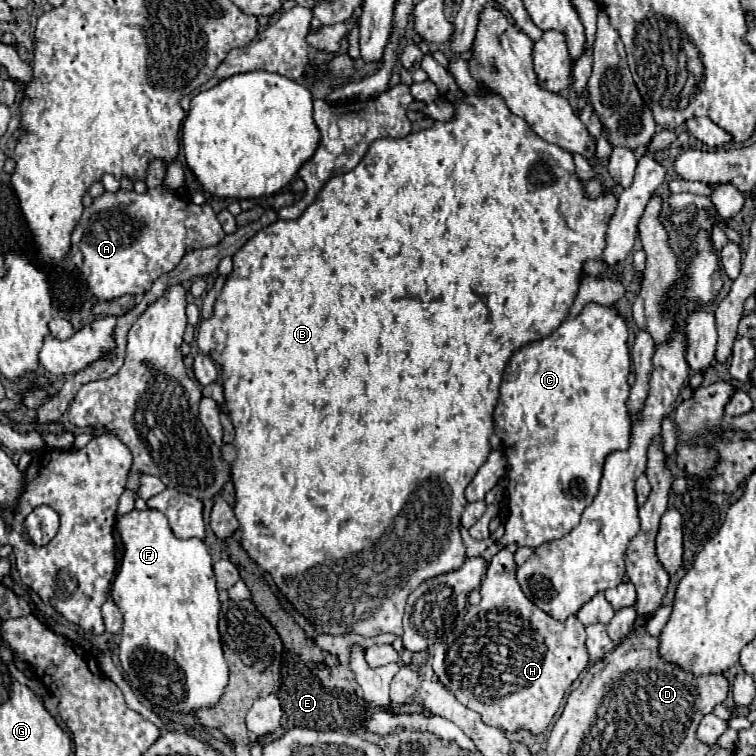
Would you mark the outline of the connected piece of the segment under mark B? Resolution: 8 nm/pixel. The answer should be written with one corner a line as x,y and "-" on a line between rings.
481,89
479,95
465,93
461,101
453,103
453,111
455,113
449,121
433,121
431,127
421,129
417,133
409,133
403,139
377,139
367,149
361,163
349,173
331,177
327,181
327,185
317,193
315,201
295,221
275,221
269,227
261,229
255,237
251,237
251,241
247,241
247,245
243,245
243,249
239,249
239,253
235,253
235,257
233,257
233,271
231,271
225,287
221,289
219,297
215,299
213,315
209,319
201,319
201,323
199,323
197,345
205,355
211,355
213,361
221,365
225,401
227,401
229,417
231,417
233,427
235,427
233,445
237,449
237,461
231,465
231,479
233,479
233,485
235,485
235,499
237,499
233,511
235,511
235,517
241,525
241,547
249,553
249,557
261,569
271,573
277,587
287,595
287,599
293,603
293,607
299,613
303,613
313,625
317,625
317,629
321,633
337,635
337,633
355,631
363,637
375,637
379,633
401,635
403,633
401,617
403,617
403,607
405,607
405,601
409,597
409,593
413,589
417,589
425,579
455,571
463,565
465,547
463,547
461,535
459,535
461,513
467,505
463,491
467,487
467,475
469,475
469,481
471,481
491,453
489,437
493,433
493,409
495,409
495,403
499,399
499,385
501,385
501,379
503,379
505,365
519,347
523,347
523,345
535,341
535,339
547,337
549,333
553,333
565,321
565,317
569,315
569,309
575,301
581,277
583,277
583,263
589,261
589,259
603,259
607,221
611,219
611,213
615,213
617,197
611,191
605,191
603,195
599,195
595,199
589,199
587,193
585,193
583,181
579,179
579,175
575,171
573,155
569,151
565,151
563,147
547,143
539,135
535,135
523,119
515,117
509,111
509,107
505,105
503,97
499,97
499,93
495,93
491,89

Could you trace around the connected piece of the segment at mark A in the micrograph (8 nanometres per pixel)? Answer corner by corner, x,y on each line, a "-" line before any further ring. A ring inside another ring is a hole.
153,159
147,167
145,193
105,191
93,199
91,207
83,209
71,233
71,253
97,299
111,301
123,295
145,295
157,277
175,269
187,249
217,245
225,237
215,211
209,205
193,205
179,199
173,189
163,185
165,173
167,163

